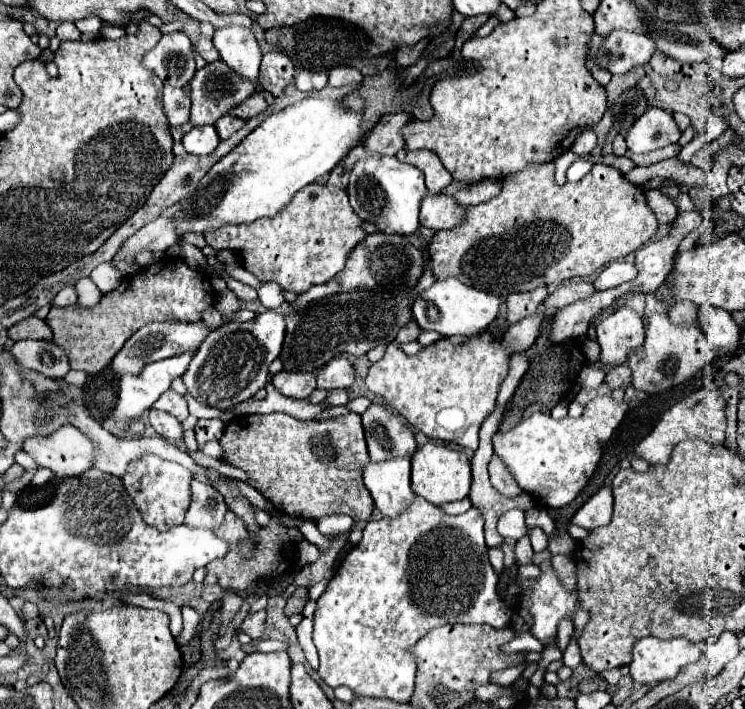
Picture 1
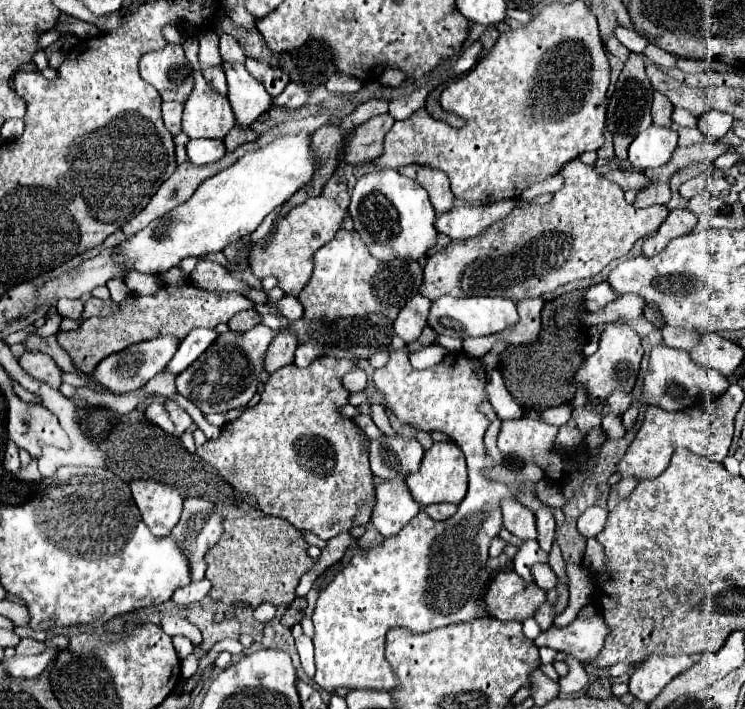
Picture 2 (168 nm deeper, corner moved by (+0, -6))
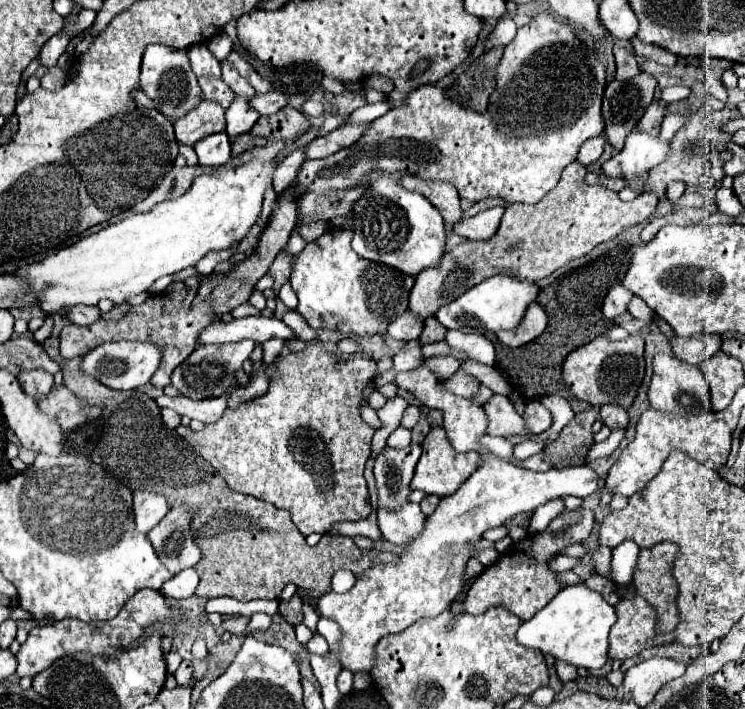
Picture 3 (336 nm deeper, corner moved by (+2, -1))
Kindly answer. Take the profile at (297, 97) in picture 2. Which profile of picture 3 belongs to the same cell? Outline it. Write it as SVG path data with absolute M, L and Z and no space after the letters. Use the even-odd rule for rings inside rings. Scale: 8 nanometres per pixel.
M269 91L263 95L255 95L251 99L251 107L255 111L259 111L259 115L273 115L279 109L283 109L287 105L287 95L279 93L279 91Z

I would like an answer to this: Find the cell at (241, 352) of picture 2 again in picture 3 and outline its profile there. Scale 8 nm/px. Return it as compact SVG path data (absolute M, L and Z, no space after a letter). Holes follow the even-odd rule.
M243 339L237 343L225 343L225 345L199 345L179 369L171 373L171 385L181 393L191 399L207 399L207 397L217 397L223 395L223 391L235 383L233 373L243 365L245 359L249 359L253 351L253 341Z

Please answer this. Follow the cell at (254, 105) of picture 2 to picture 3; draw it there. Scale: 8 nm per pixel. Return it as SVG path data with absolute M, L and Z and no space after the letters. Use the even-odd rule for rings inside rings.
M235 97L235 101L231 103L231 107L227 109L227 135L229 139L235 139L243 133L249 133L251 127L257 123L259 113L255 113L255 109L249 107L247 99Z

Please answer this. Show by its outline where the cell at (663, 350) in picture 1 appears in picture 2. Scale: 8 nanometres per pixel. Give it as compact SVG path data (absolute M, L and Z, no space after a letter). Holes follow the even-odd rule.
M655 346L649 356L649 370L645 374L643 394L633 404L635 404L635 408L639 408L641 404L649 404L649 406L659 406L669 412L677 412L677 410L689 408L693 404L695 396L701 392L723 394L727 388L729 388L729 382L723 374L703 368L703 366L697 366L697 362L693 362L693 358L689 356L687 350L677 350L677 348L669 348L669 346Z

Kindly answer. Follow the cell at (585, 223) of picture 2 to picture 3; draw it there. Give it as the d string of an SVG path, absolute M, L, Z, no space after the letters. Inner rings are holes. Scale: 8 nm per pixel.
M577 161L563 169L555 189L551 189L539 203L511 203L505 209L503 221L495 237L489 241L463 241L453 251L443 255L439 269L425 269L415 279L409 295L409 311L421 321L435 315L441 305L455 301L467 289L475 287L491 273L513 273L525 281L539 281L563 267L571 259L583 257L595 245L617 237L623 229L645 221L657 207L653 193L641 193L625 203L615 191L599 185L585 185L587 169Z

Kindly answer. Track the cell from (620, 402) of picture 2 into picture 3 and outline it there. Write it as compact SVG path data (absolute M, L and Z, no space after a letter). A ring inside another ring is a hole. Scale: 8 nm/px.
M603 405L601 407L601 421L609 429L627 429L627 425L629 425L627 411L619 409L617 405Z

